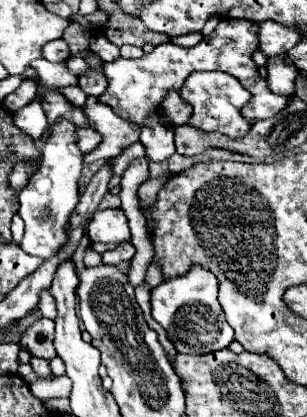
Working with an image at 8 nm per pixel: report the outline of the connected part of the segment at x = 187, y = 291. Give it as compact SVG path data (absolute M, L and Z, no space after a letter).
M194 266L186 276L166 280L152 290L152 318L168 332L180 354L210 354L234 340L234 330L224 318L218 302L218 280L202 266Z

